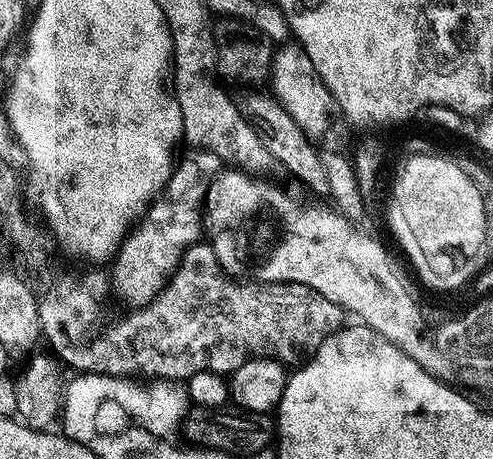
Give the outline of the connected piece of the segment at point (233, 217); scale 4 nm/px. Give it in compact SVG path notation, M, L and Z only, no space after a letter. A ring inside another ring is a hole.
M223 170L213 179L213 185L205 195L203 209L203 232L207 243L212 246L221 268L234 278L252 278L257 282L306 284L311 290L331 298L346 313L354 312L364 327L375 330L387 342L391 342L407 358L419 362L427 374L437 380L452 381L454 361L437 348L436 339L425 337L425 320L415 297L401 281L389 252L373 236L360 232L360 227L343 217L337 211L325 208L309 208L301 212L287 193L267 184L263 178L254 178L240 170Z

